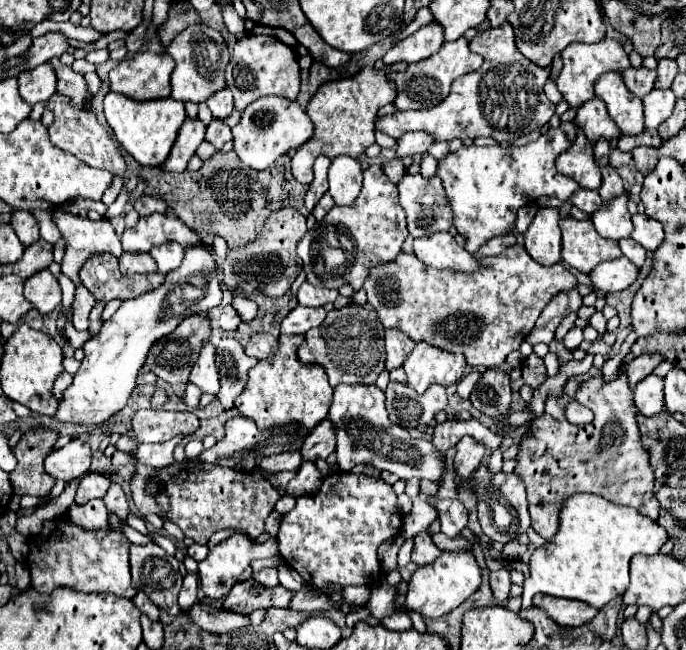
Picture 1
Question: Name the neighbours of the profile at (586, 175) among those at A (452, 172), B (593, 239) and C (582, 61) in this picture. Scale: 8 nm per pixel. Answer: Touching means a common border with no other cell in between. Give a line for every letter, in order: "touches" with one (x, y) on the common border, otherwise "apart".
A: touches (561, 172)
B: apart
C: apart

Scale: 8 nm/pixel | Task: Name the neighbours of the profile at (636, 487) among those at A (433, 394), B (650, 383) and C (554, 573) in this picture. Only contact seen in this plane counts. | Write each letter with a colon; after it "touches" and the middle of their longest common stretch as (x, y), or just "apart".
A: apart
B: touches (633, 401)
C: touches (605, 498)

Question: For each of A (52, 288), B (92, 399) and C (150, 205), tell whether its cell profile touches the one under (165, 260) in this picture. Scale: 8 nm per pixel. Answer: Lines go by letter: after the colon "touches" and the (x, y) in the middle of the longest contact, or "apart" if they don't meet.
A: apart
B: touches (179, 265)
C: apart

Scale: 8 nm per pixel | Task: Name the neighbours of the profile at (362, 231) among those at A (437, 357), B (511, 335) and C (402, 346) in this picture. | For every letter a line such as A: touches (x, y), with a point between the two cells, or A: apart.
A: apart
B: touches (376, 264)
C: apart

